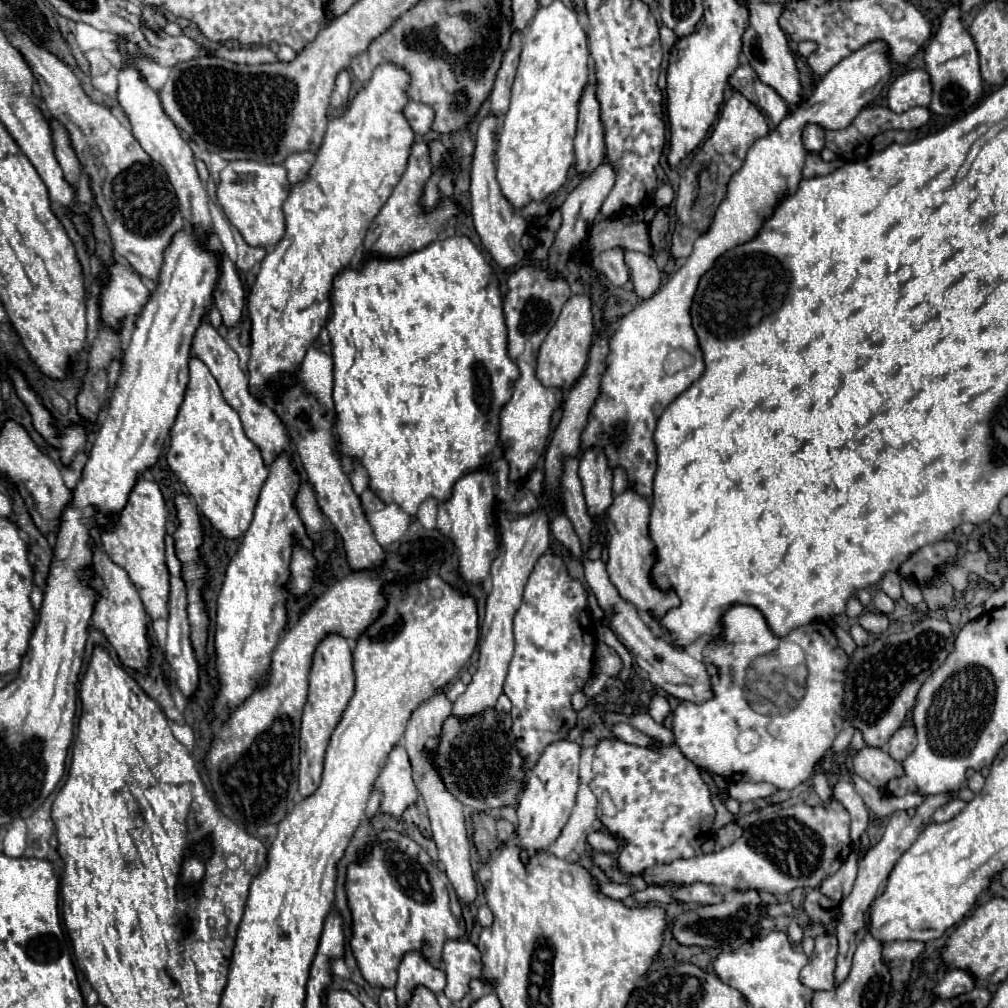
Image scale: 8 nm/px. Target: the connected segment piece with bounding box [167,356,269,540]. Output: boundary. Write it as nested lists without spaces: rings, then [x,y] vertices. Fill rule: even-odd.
[[[191,356],[189,360],[189,386],[185,392],[185,400],[181,404],[181,412],[177,414],[177,420],[171,428],[167,462],[171,470],[177,474],[177,478],[187,486],[187,492],[193,498],[193,502],[199,506],[199,510],[205,514],[205,518],[219,534],[223,534],[227,540],[239,540],[249,530],[257,496],[263,482],[269,476],[269,470],[263,464],[259,448],[245,436],[237,412],[223,400],[217,380],[211,376],[209,368],[197,356]]]

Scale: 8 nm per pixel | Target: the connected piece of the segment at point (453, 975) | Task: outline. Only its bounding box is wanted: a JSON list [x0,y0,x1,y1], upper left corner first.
[443,940,493,1000]

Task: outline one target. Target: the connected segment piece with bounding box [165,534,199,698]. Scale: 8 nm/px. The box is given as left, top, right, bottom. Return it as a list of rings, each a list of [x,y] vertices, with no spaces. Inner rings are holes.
[[[167,534],[165,538],[167,544],[167,568],[171,574],[171,596],[169,596],[169,632],[167,632],[167,642],[165,642],[165,658],[167,664],[173,668],[175,674],[175,684],[179,688],[179,692],[185,698],[191,698],[197,688],[199,688],[199,664],[195,660],[195,652],[191,646],[191,628],[187,622],[187,598],[185,598],[185,584],[181,580],[181,562],[175,556],[175,546],[173,546],[173,538],[171,534]]]

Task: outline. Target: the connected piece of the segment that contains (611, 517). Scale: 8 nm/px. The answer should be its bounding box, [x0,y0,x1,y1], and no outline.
[605,492,679,620]

